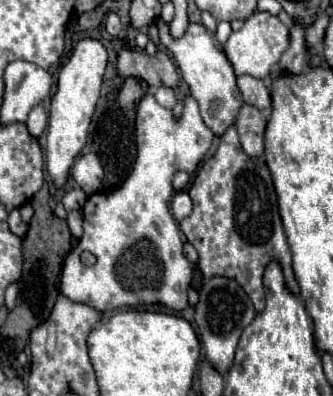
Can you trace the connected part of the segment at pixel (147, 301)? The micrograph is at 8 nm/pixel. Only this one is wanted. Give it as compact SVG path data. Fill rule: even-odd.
M146 93L136 111L136 145L138 155L132 173L128 179L110 193L94 193L84 203L84 235L78 241L78 245L68 253L60 277L60 291L78 303L86 303L90 307L96 307L100 311L112 311L118 307L136 307L136 305L166 305L168 309L182 311L188 306L188 287L192 282L192 264L182 253L183 240L179 226L170 213L170 199L174 197L172 179L178 169L194 169L204 159L206 151L210 149L214 139L214 133L204 125L198 103L194 97L184 99L184 111L182 117L176 121L172 117L172 111L162 107L152 93ZM84 251L90 251L96 255L96 263L92 267L86 267L80 261L80 255Z

